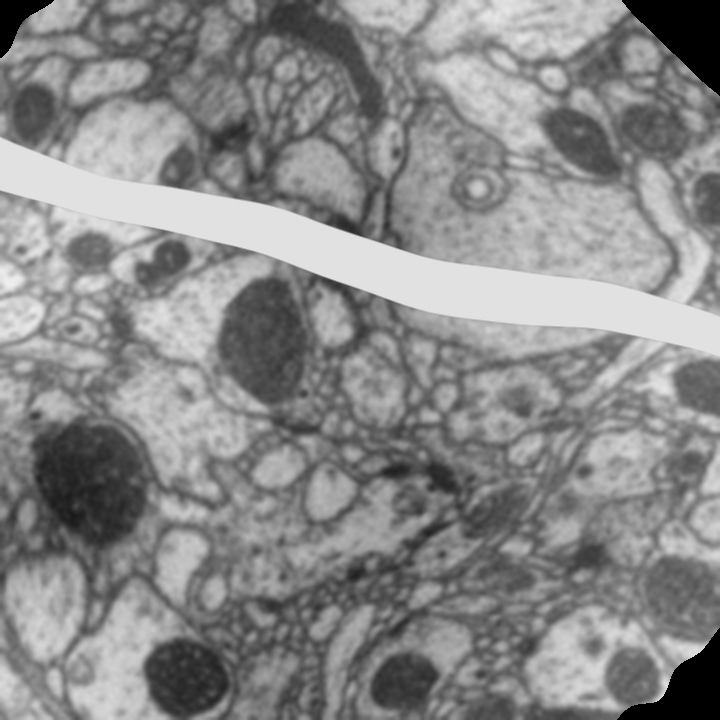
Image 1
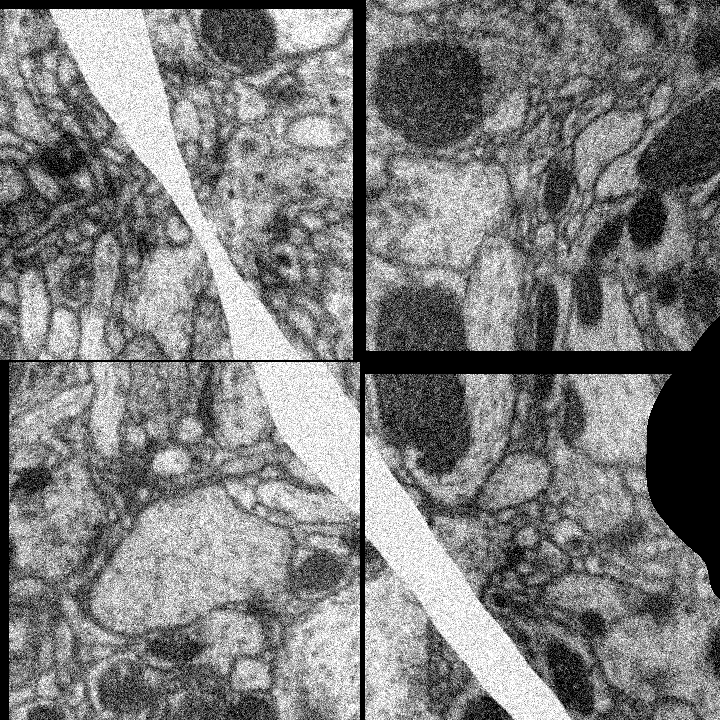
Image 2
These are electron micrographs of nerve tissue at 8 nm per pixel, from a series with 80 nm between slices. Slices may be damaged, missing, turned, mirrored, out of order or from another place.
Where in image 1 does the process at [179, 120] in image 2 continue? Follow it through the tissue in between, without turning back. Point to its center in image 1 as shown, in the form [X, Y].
[322, 626]

